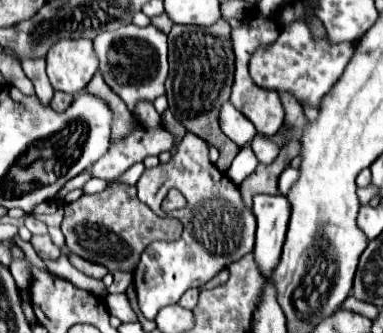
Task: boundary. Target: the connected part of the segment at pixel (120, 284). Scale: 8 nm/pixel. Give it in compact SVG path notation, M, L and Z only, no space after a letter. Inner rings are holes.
M115 271L113 273L113 283L107 287L107 291L109 293L125 293L125 289L127 289L127 285L131 283L131 273L123 273L123 271Z

